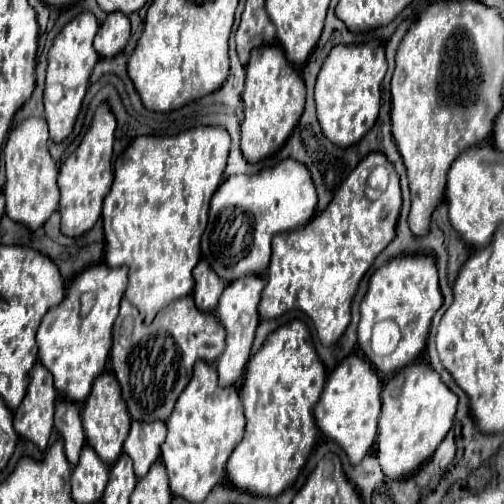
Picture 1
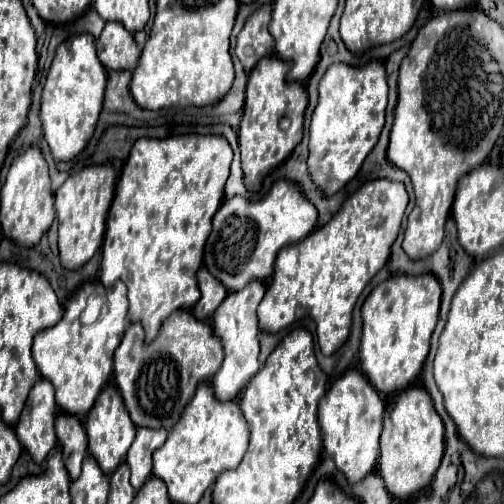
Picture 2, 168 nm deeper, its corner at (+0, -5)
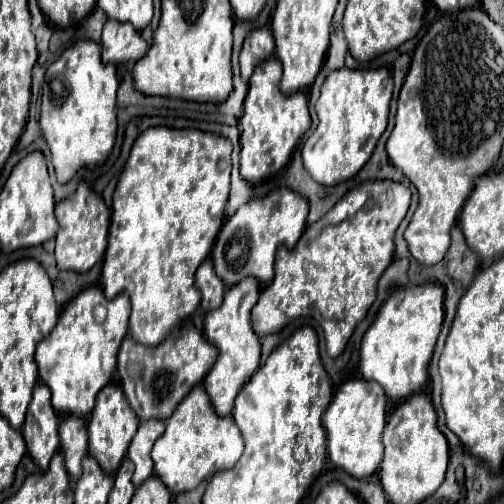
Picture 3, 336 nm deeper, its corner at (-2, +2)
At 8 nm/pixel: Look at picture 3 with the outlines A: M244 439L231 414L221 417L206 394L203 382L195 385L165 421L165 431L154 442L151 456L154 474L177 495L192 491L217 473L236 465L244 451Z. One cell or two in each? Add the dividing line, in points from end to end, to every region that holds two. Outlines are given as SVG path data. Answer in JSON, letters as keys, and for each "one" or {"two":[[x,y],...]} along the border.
{"A":"one"}

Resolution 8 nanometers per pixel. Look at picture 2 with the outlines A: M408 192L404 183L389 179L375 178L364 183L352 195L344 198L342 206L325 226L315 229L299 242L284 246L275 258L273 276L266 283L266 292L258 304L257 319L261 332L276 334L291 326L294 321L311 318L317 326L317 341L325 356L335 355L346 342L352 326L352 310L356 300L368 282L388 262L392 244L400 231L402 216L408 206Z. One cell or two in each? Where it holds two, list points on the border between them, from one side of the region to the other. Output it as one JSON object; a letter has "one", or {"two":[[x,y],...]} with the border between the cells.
{"A":"one"}

